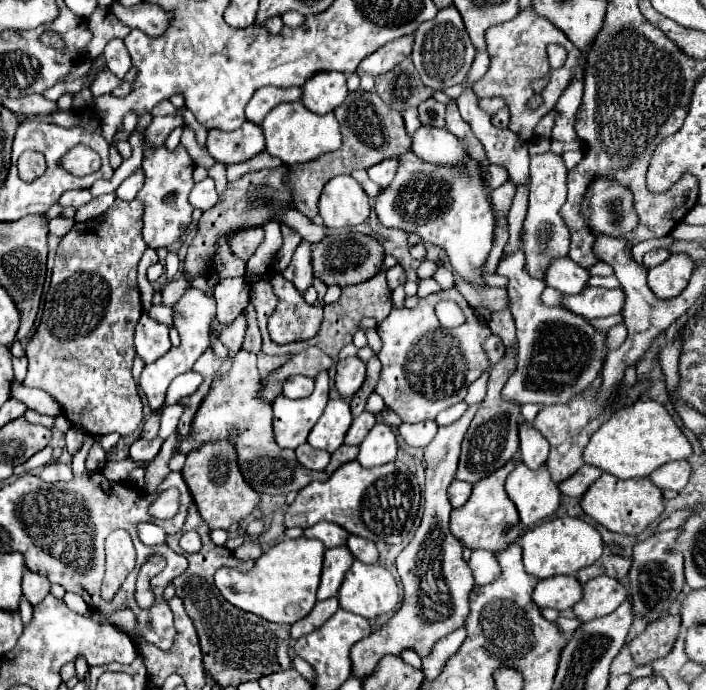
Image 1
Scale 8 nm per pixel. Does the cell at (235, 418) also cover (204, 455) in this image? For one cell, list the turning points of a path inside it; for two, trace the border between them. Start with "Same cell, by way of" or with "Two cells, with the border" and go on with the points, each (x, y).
Two cells, with the border (185, 454), (197, 449), (202, 443), (231, 436), (236, 442), (238, 465), (244, 479), (254, 491), (261, 494)

